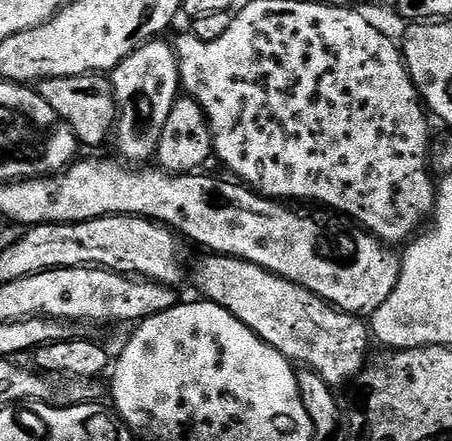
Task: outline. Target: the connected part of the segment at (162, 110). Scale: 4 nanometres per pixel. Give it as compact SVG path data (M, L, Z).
M154 37L143 46L136 47L111 73L113 96L117 102L111 139L117 142L116 154L133 165L148 164L156 156L163 125L182 90L177 54L165 41Z

